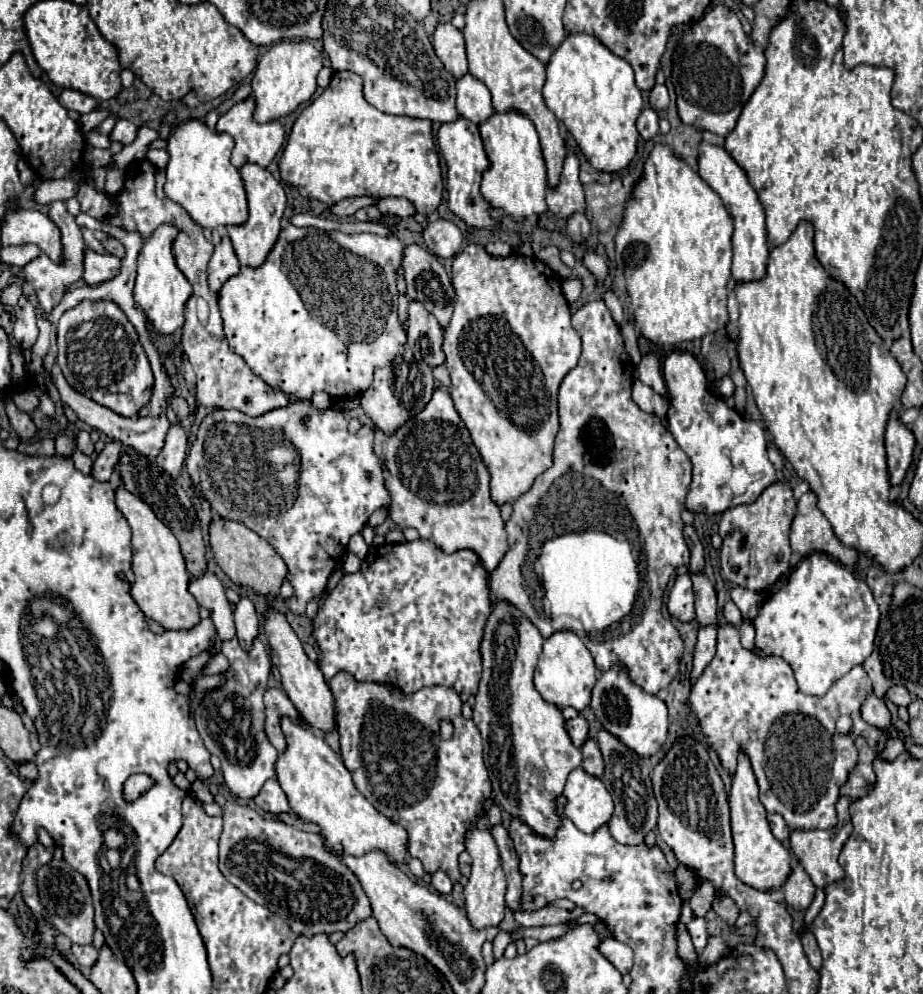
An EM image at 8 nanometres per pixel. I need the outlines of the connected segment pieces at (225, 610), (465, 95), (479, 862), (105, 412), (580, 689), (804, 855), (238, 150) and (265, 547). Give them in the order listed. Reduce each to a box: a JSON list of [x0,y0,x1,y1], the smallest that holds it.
[[188,570,236,640],[456,74,494,124],[464,798,506,928],[54,374,170,460],[534,632,596,712],[790,796,852,888],[216,98,284,168],[210,518,288,602]]

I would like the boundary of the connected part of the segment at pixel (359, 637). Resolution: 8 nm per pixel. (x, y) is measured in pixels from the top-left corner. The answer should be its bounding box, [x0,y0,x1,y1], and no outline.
[312,540,488,696]

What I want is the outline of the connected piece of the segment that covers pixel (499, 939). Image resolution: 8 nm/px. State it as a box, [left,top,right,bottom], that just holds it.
[494,932,512,958]

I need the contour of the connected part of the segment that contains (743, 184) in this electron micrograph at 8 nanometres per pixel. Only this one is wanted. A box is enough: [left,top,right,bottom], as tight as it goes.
[698,140,770,282]

